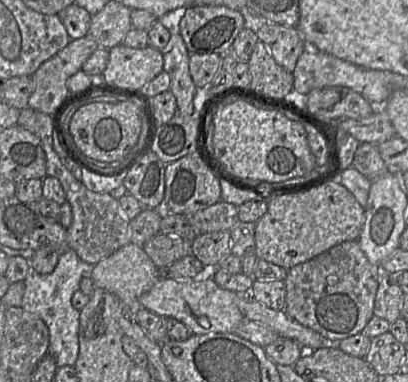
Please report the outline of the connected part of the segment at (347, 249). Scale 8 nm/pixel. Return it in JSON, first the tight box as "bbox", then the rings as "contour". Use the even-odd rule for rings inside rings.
{"bbox":[284,240,380,344],"contour":[[[358,240],[344,241],[288,270],[284,280],[285,312],[322,335],[328,344],[337,344],[361,333],[374,316],[380,272],[380,266],[368,260]]]}

